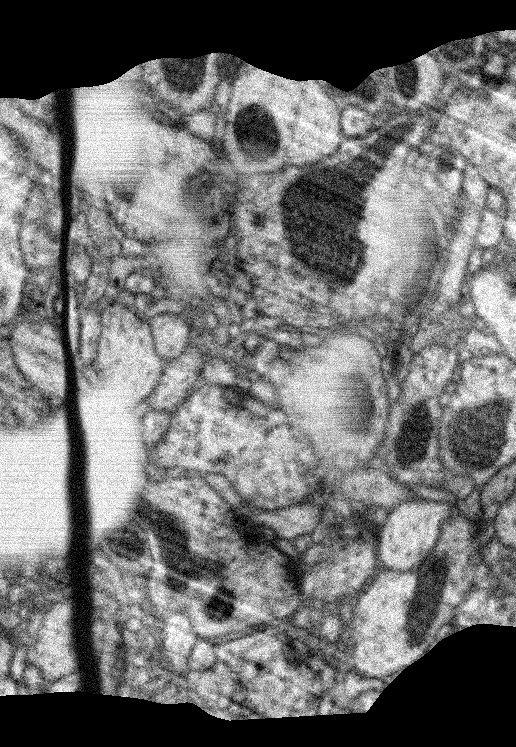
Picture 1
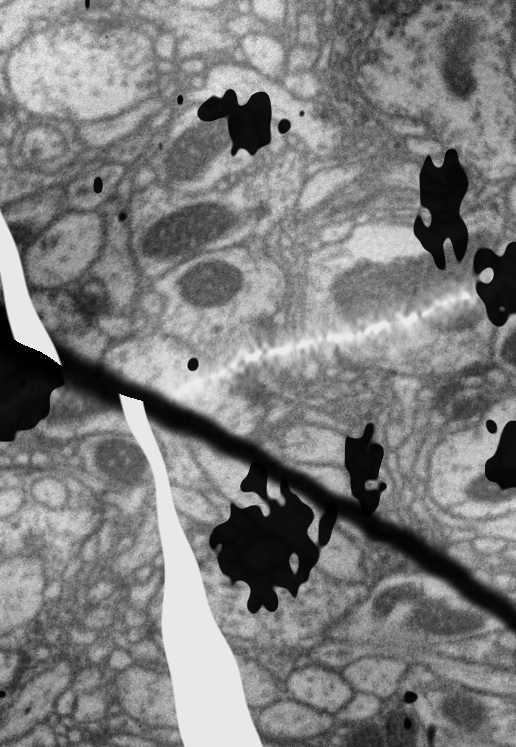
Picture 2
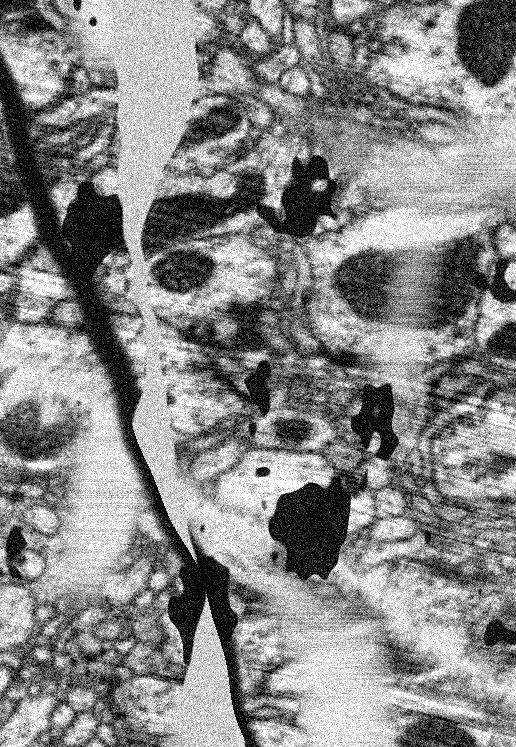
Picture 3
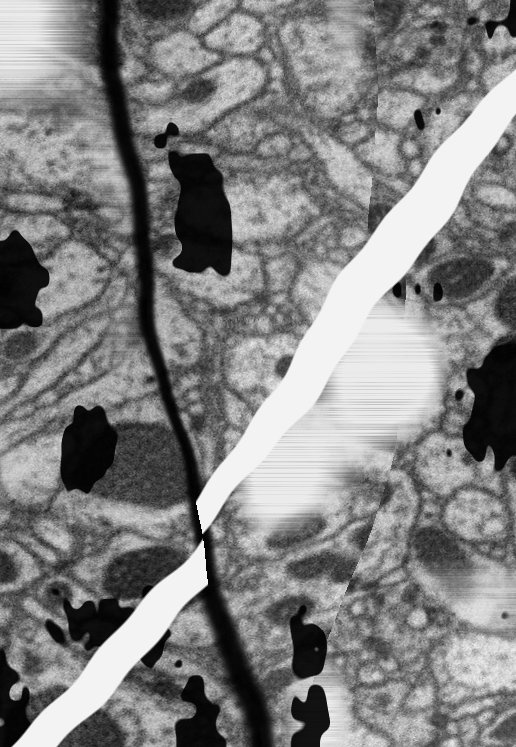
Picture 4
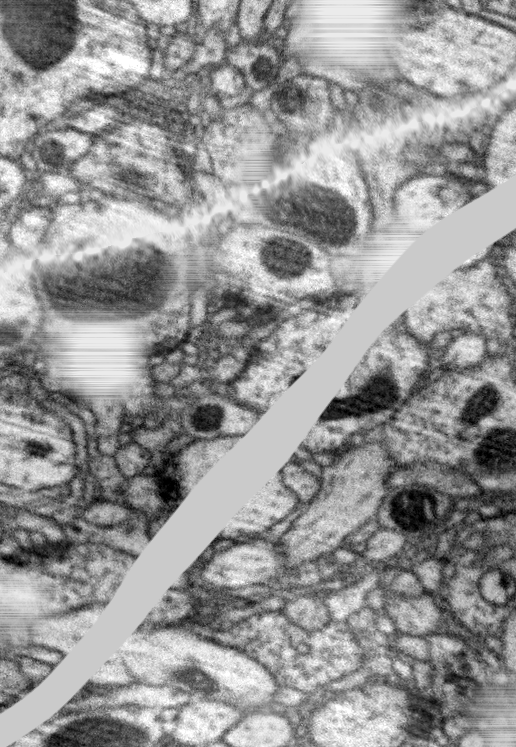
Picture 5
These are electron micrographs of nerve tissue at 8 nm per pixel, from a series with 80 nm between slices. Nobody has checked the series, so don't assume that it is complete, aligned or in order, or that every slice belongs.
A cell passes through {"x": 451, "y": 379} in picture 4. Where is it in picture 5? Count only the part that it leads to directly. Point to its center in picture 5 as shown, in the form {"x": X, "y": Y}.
{"x": 468, "y": 349}

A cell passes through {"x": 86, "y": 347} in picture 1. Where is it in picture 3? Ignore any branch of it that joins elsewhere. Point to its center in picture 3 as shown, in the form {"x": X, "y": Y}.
{"x": 356, "y": 516}

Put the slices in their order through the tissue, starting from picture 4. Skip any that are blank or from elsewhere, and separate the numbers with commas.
4, 5, 3, 2, 1

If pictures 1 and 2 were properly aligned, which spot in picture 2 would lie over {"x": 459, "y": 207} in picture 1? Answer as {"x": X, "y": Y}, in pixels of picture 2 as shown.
{"x": 412, "y": 164}

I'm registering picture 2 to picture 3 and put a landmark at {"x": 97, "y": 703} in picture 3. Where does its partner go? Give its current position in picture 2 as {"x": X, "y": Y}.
{"x": 96, "y": 690}

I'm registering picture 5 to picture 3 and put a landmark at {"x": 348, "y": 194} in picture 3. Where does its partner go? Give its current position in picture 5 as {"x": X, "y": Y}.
{"x": 173, "y": 188}

